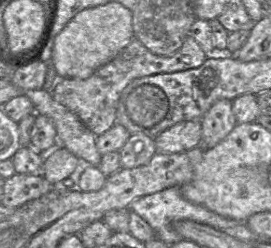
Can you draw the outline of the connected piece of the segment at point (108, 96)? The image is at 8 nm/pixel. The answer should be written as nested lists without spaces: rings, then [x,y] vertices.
[[[186,36],[180,49],[171,56],[161,56],[152,53],[138,39],[133,38],[128,46],[126,46],[113,60],[97,69],[87,79],[77,78],[59,78],[52,86],[51,93],[53,98],[60,104],[67,107],[75,113],[77,117],[96,135],[101,135],[110,129],[116,123],[116,110],[122,91],[126,86],[136,78],[149,76],[159,73],[173,73],[184,71],[192,68],[198,68],[207,59],[207,55],[200,45],[191,36]]]

